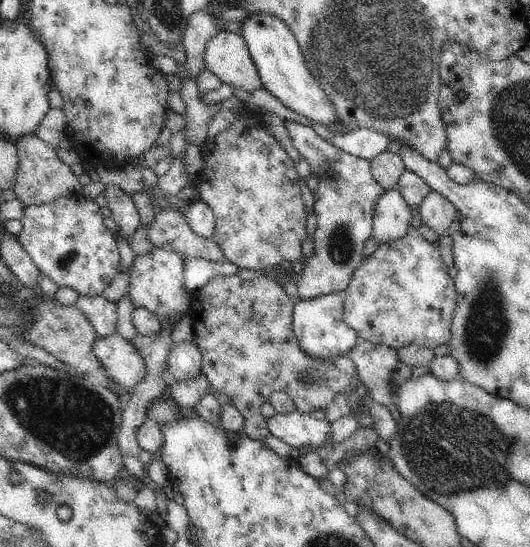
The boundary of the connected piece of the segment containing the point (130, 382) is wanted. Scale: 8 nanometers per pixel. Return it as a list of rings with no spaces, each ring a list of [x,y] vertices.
[[[114,333],[98,338],[92,346],[92,353],[100,360],[101,367],[106,370],[106,375],[109,378],[130,391],[146,375],[146,368],[141,355],[130,341],[119,334]]]

